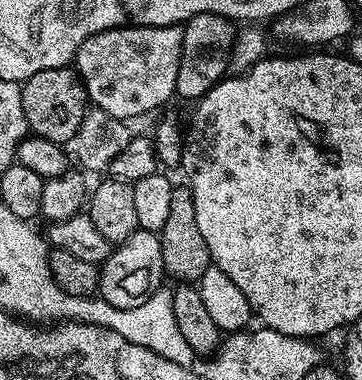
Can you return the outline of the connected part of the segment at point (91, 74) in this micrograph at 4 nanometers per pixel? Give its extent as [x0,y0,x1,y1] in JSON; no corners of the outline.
[73,27,183,121]

